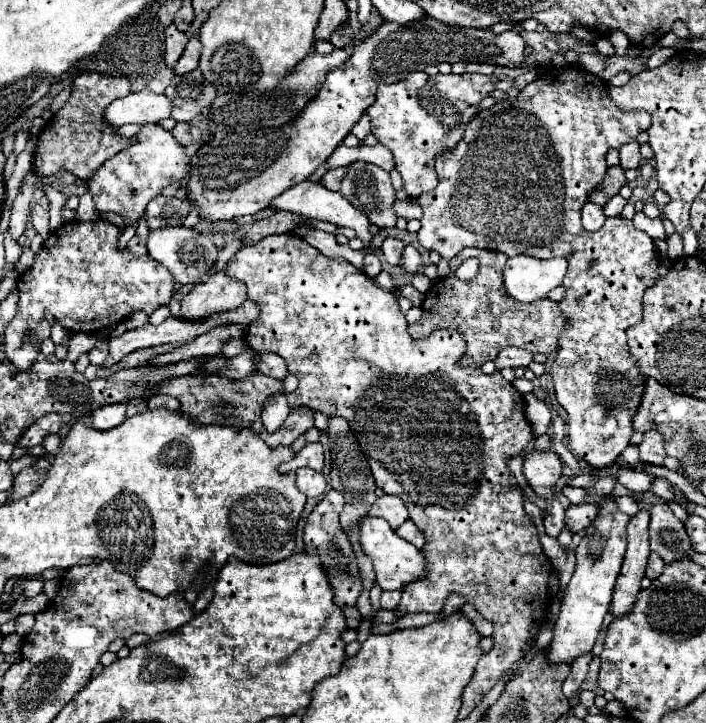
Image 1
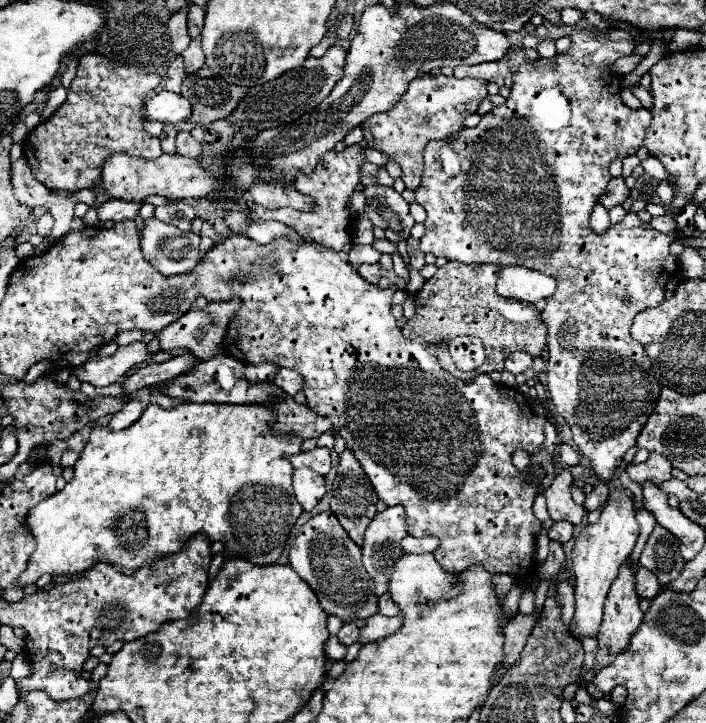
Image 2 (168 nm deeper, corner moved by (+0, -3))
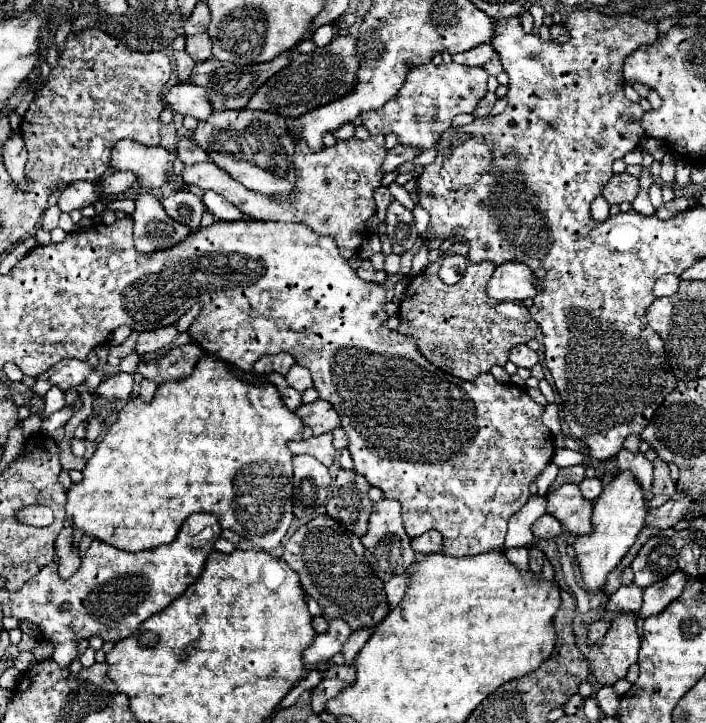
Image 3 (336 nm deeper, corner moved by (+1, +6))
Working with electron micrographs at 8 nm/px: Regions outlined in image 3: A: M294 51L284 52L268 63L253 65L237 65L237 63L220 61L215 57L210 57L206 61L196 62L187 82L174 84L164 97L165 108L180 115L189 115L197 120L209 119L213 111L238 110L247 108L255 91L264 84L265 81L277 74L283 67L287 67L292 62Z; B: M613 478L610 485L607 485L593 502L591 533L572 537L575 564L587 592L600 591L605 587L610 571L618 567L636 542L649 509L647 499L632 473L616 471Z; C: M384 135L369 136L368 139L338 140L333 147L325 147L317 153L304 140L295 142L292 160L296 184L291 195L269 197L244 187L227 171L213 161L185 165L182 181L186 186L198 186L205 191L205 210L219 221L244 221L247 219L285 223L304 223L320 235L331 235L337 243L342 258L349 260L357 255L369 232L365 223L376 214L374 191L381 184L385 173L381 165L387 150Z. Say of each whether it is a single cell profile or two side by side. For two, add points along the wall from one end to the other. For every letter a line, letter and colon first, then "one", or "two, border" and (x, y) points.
A: two, border (188, 81), (205, 88), (213, 110)
B: one
C: two, border (205, 192), (209, 189), (222, 194), (248, 218)

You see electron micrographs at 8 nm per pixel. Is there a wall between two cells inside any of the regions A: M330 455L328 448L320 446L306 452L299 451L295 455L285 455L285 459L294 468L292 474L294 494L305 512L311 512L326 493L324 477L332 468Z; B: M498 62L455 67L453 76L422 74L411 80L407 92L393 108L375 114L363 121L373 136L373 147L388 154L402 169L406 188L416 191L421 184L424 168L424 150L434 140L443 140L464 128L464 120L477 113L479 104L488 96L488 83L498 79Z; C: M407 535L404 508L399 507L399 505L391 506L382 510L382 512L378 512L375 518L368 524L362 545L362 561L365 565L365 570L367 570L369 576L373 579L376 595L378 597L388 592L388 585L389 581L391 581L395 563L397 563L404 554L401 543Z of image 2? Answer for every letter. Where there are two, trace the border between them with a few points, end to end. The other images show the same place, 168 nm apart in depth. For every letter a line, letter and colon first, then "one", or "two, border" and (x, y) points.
A: two, border (294, 469), (306, 466), (324, 476)
B: two, border (454, 76), (481, 77), (488, 82)
C: one

